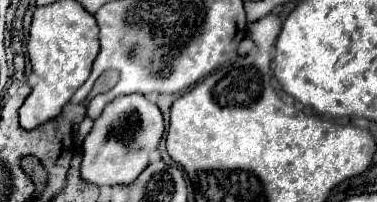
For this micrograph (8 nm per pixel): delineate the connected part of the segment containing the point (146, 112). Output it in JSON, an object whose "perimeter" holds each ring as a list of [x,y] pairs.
{"perimeter":[[[130,94],[114,98],[82,142],[82,178],[96,186],[130,184],[148,166],[150,154],[158,148],[164,134],[164,120],[160,108],[144,94]]]}

